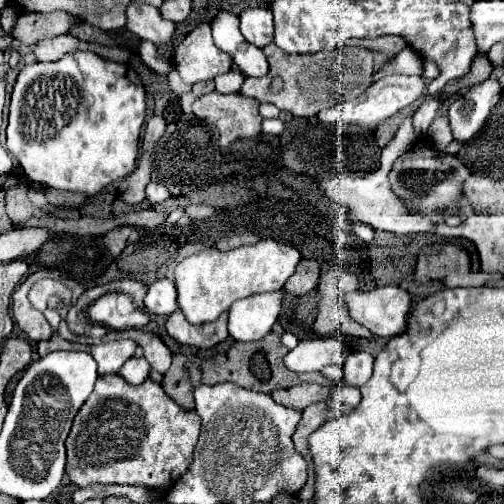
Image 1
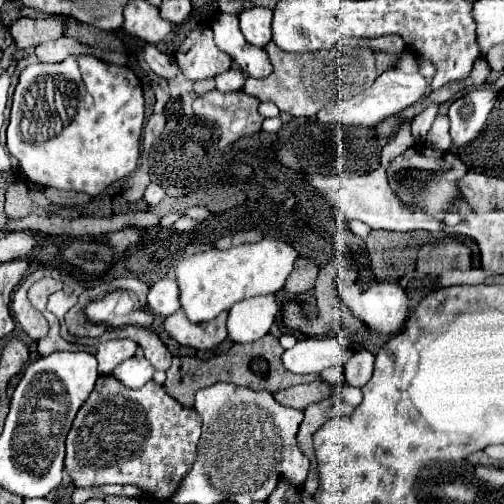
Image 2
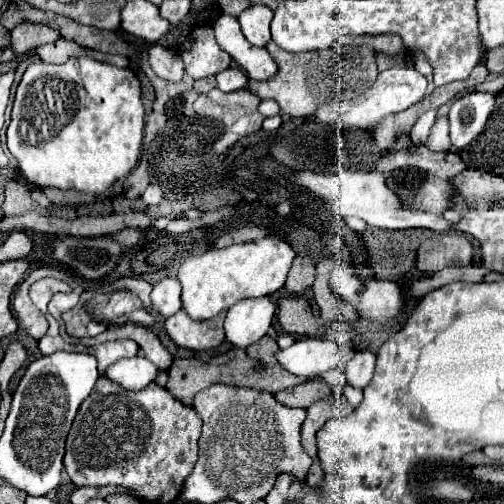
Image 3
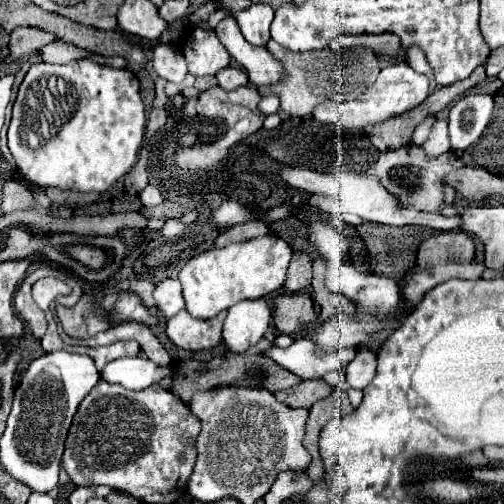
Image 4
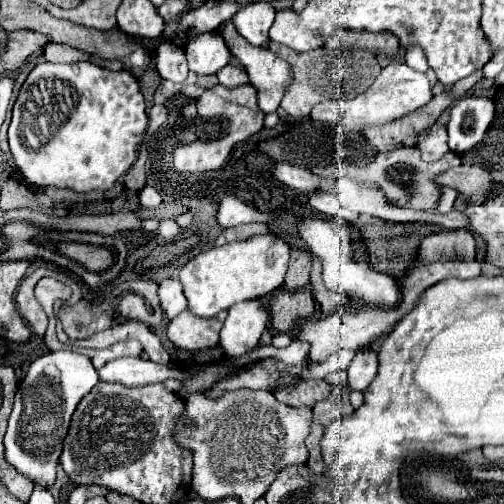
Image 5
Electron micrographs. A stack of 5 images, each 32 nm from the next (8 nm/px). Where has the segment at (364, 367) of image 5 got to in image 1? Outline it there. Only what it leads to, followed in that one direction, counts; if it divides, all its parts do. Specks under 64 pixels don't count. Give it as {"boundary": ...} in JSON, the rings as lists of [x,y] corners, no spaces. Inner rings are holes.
{"boundary":[[[368,352],[348,354],[344,360],[344,366],[342,366],[346,386],[360,388],[362,384],[366,384],[372,376],[372,364],[374,364],[374,358]]]}

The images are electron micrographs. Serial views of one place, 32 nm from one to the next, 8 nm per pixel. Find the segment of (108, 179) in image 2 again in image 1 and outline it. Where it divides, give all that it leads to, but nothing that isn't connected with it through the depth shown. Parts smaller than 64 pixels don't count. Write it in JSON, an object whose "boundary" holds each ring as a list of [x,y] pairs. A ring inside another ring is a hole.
{"boundary":[[[74,52],[56,62],[36,62],[20,70],[10,96],[6,146],[32,182],[92,196],[134,170],[144,118],[146,90],[132,66],[106,60],[94,52]]]}

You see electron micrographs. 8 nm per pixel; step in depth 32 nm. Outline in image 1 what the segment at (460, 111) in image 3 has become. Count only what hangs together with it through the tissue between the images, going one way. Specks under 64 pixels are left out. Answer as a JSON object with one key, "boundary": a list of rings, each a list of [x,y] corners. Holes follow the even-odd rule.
{"boundary":[[[490,76],[488,80],[470,86],[468,92],[458,96],[458,100],[450,104],[448,118],[454,140],[466,142],[482,128],[490,110],[498,104],[500,92],[502,92],[500,80],[496,76]]]}

